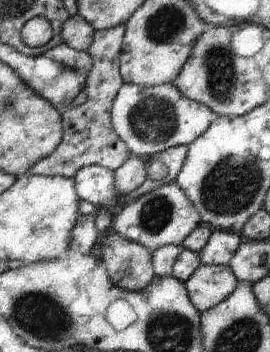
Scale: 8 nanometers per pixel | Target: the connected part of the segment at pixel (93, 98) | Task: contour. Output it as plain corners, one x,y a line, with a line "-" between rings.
119,24
107,30
96,30
93,42
86,50
92,58
92,67
87,75
84,92
87,100
83,104
70,107
61,114
63,134
60,145
53,154
42,158
31,170
30,174
43,176
62,176
73,178
77,170
83,166
99,165
115,172
125,164
131,154
124,142
115,134
111,122
113,101
123,86
120,73
120,54
125,34
125,24

